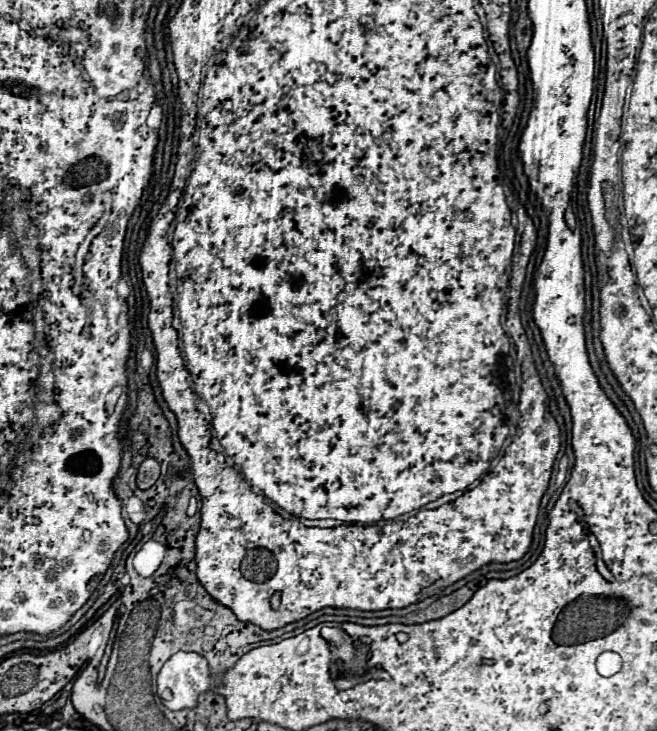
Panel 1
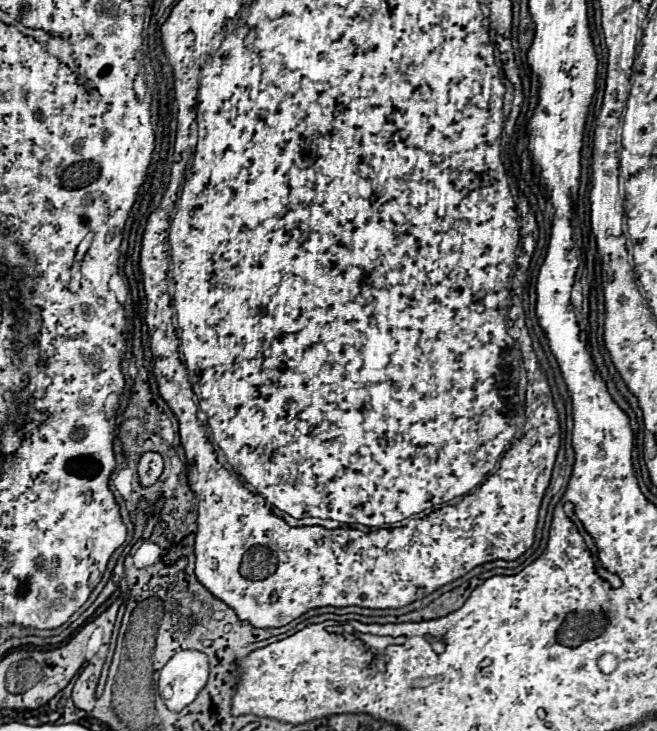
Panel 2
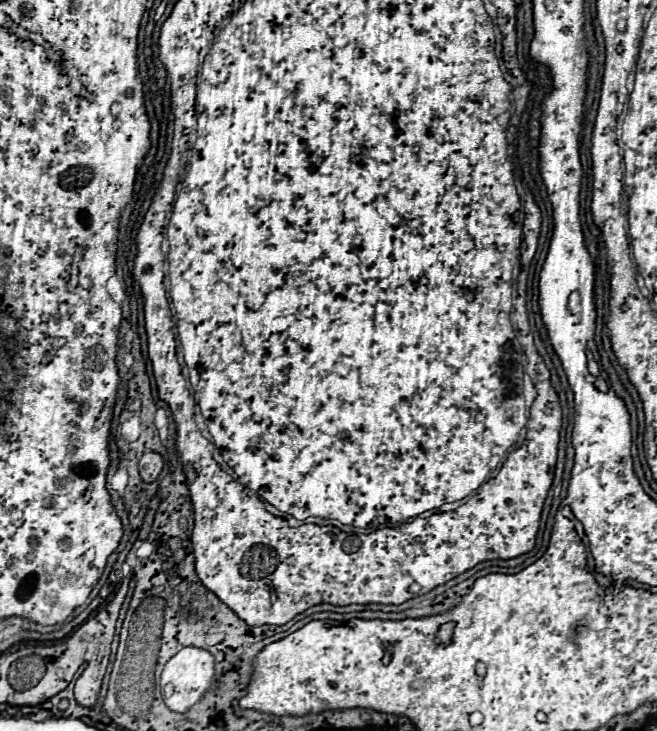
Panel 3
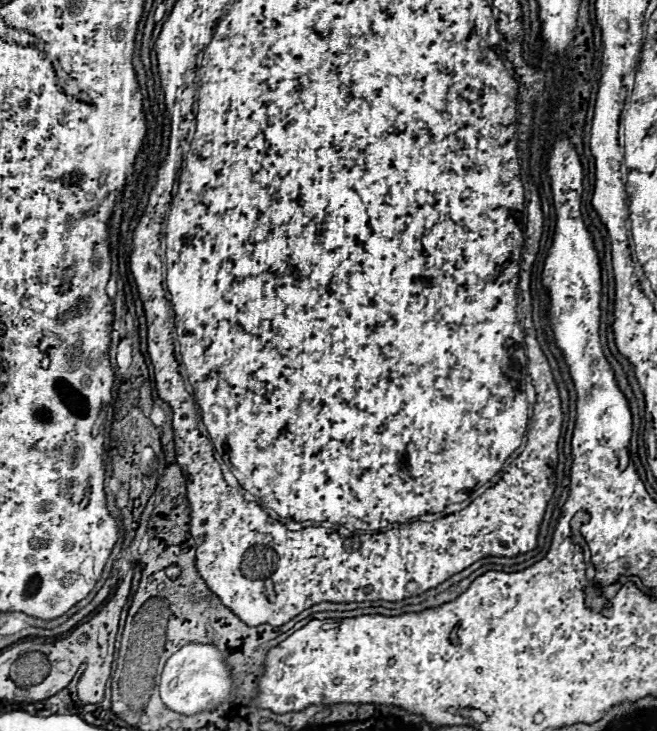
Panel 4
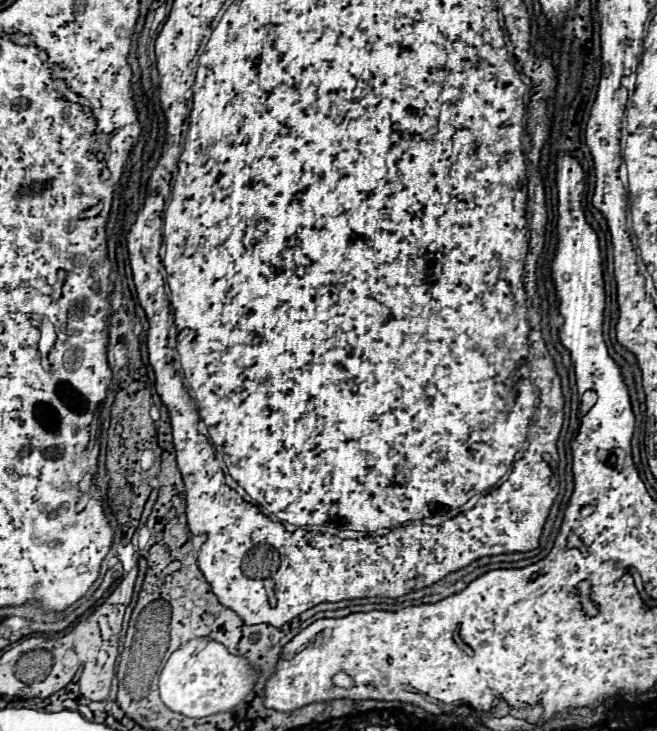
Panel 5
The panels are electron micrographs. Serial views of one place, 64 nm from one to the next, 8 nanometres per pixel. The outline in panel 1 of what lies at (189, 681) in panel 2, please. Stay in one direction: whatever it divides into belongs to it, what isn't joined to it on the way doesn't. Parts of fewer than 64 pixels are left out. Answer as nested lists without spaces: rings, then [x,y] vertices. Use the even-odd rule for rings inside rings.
[[[176,652],[158,674],[158,696],[162,704],[174,712],[184,708],[194,708],[198,704],[198,696],[212,686],[212,676],[208,660],[196,652]]]

